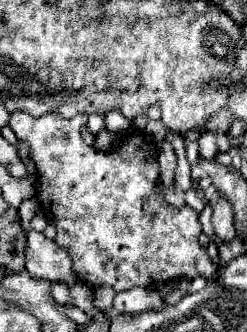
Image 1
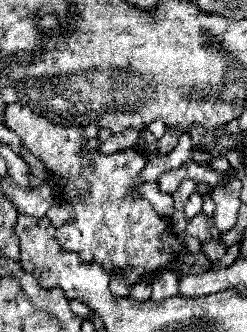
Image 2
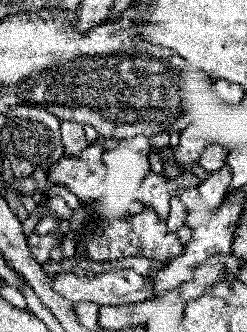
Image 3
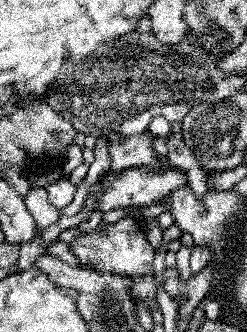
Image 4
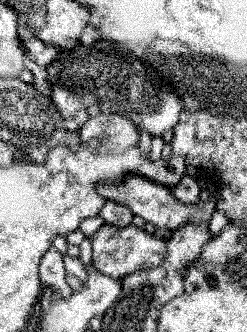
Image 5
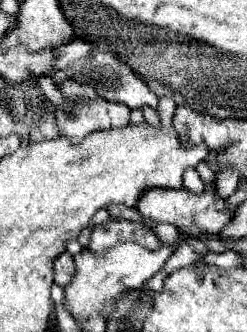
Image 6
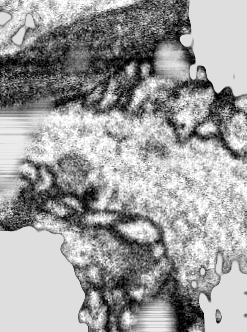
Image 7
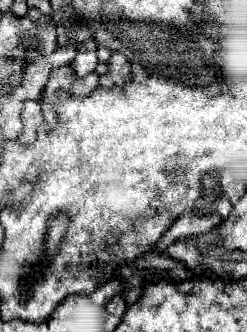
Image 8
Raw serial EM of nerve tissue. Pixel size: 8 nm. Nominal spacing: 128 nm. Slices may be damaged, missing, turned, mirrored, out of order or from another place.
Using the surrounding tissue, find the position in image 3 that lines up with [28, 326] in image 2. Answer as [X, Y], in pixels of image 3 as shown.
[218, 326]

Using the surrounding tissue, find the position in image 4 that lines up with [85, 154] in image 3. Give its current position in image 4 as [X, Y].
[161, 154]

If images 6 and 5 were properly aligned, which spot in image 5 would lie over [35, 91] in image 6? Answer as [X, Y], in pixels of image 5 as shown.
[35, 91]

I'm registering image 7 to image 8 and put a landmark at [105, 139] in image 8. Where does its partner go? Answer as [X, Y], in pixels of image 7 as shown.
[141, 139]

